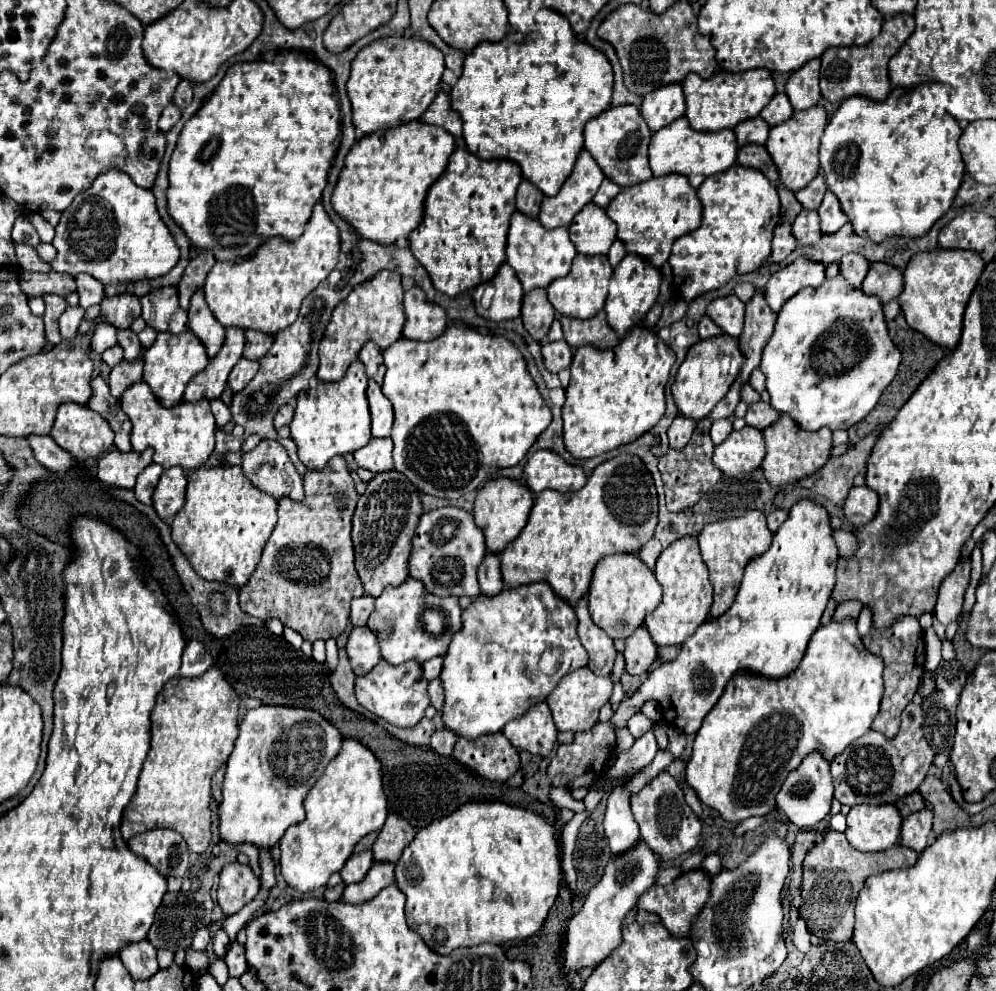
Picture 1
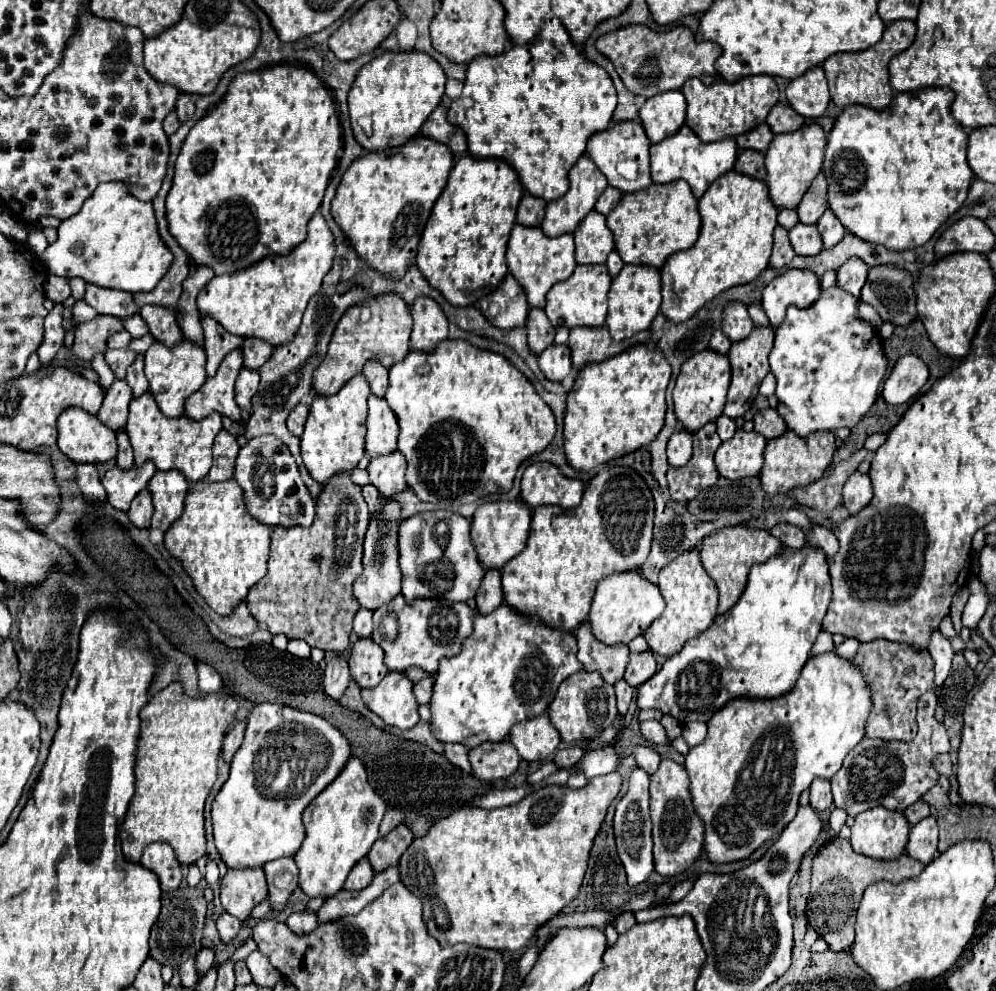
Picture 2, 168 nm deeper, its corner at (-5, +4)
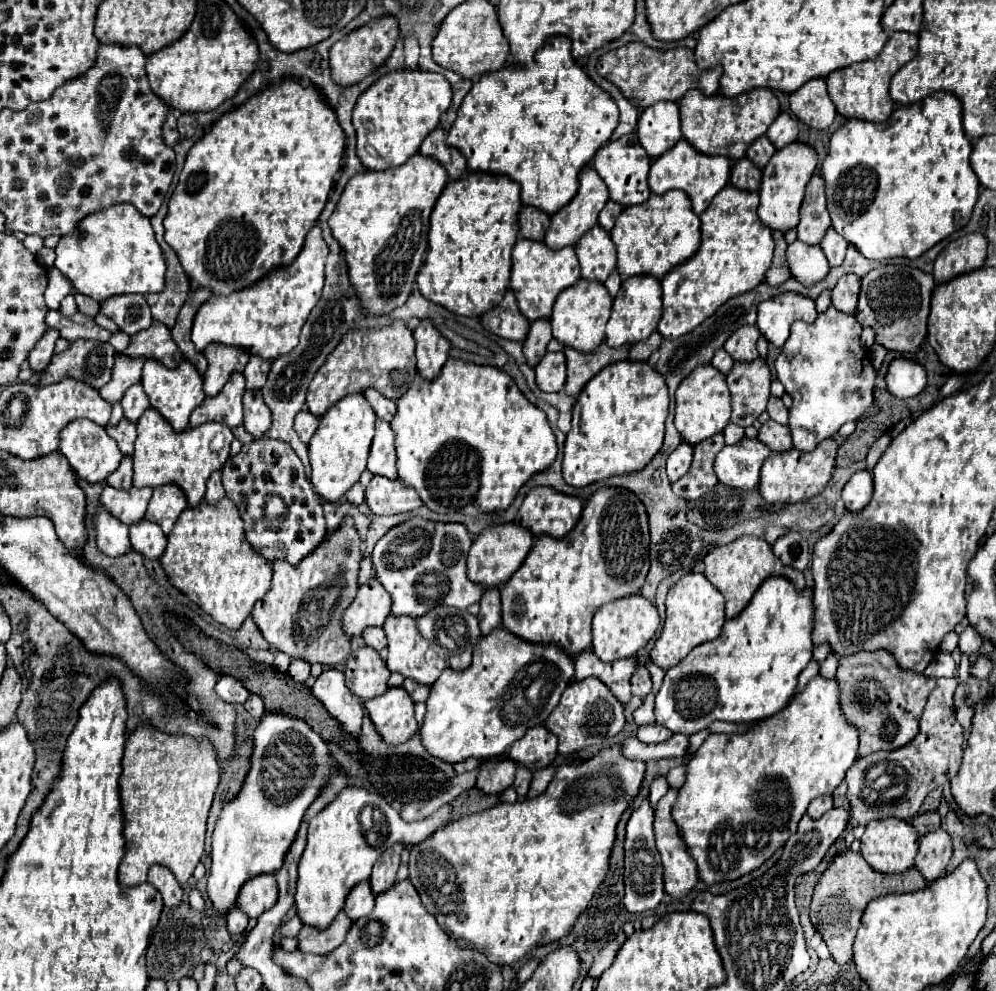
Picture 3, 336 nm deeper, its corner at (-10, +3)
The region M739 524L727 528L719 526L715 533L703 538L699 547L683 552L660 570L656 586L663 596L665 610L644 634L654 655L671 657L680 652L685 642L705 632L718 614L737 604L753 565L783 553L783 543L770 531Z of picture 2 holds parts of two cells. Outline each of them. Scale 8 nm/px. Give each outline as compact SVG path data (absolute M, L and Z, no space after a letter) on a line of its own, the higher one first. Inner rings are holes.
M742 523L739 524L740 526L727 526L727 528L719 526L715 533L703 538L699 546L701 565L718 588L718 614L727 612L737 604L745 590L753 565L780 555L784 549L783 543L771 535L770 531L751 529Z
M699 547L691 548L660 570L656 585L665 602L665 610L653 621L644 637L653 654L671 657L685 642L702 634L718 616L718 588L701 565Z

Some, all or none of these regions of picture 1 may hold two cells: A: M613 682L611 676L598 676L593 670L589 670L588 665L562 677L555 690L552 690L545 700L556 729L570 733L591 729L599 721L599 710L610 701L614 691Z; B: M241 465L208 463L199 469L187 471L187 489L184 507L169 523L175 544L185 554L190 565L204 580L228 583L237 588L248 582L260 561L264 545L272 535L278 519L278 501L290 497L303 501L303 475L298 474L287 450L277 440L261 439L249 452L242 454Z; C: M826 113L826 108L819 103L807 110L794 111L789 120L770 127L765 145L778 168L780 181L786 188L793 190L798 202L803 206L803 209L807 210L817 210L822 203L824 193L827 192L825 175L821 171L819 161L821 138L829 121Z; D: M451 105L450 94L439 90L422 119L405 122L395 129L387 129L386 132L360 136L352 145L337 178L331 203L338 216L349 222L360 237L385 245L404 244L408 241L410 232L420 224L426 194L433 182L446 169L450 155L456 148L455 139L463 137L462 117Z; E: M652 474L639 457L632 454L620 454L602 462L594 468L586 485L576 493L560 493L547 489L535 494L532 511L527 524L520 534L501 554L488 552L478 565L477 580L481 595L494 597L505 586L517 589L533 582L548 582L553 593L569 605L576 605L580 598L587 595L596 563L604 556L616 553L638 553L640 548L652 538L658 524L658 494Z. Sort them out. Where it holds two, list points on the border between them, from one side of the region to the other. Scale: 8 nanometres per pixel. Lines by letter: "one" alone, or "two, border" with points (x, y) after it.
A: one
B: two, border (241, 465), (240, 469), (243, 475), (277, 501)
C: two, border (820, 170), (804, 187), (794, 192)
D: two, border (421, 120), (441, 125), (454, 139)
E: two, border (500, 554), (500, 579), (505, 585)

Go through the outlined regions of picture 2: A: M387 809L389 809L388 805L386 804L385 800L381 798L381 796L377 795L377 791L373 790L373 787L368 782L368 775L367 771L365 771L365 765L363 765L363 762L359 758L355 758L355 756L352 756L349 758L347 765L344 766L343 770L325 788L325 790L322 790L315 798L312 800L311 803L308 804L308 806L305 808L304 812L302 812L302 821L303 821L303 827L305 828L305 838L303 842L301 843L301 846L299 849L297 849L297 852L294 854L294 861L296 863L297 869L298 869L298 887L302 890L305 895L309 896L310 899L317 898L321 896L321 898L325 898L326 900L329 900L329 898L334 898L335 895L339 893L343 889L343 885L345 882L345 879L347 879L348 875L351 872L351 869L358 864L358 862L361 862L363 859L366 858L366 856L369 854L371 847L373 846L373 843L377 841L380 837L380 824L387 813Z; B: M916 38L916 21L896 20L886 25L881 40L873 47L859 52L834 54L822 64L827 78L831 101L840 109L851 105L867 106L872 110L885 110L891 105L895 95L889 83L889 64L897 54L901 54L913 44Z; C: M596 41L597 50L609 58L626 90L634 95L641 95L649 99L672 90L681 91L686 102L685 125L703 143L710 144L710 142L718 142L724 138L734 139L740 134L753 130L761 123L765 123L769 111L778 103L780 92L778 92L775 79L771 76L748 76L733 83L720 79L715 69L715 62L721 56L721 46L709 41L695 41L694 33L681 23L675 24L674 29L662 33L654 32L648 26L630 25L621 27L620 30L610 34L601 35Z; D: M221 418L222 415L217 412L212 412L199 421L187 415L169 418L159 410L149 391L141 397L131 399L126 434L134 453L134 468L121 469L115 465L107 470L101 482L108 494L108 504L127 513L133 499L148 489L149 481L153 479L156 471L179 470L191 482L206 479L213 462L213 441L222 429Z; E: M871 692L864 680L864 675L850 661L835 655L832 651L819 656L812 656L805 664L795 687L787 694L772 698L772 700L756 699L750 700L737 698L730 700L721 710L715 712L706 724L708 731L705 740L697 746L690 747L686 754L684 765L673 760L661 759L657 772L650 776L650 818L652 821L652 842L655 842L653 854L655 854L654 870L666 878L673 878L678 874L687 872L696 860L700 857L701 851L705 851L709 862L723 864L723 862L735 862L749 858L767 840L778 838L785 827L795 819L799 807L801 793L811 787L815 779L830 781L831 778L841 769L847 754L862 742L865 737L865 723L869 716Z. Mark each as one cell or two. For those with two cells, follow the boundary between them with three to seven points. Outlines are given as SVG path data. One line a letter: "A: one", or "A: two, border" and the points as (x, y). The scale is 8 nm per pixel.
A: one
B: one
C: two, border (719, 78), (706, 85), (696, 77), (690, 77), (679, 88), (680, 90)
D: two, border (134, 467), (140, 466), (149, 460), (156, 470)
E: two, border (684, 765), (689, 780), (690, 802), (702, 821), (704, 849)

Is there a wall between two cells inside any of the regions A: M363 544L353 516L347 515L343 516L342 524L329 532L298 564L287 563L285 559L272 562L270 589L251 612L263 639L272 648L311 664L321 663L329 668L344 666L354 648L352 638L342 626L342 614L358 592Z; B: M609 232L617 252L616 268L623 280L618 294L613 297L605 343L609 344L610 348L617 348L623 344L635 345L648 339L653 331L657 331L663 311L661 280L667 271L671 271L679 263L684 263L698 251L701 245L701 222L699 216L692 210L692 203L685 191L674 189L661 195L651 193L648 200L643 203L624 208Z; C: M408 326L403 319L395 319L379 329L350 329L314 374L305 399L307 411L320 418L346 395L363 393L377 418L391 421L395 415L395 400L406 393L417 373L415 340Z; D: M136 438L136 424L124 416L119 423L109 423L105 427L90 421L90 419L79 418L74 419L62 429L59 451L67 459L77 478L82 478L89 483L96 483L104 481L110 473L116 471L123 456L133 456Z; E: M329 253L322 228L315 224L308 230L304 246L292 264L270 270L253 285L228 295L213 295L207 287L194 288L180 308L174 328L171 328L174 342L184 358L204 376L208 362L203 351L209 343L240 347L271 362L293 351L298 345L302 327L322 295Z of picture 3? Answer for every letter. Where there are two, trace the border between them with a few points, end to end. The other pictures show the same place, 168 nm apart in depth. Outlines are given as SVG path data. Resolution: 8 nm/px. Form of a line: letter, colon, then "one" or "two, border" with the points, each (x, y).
A: one
B: two, border (623, 279), (634, 274), (652, 274), (660, 280)
C: two, border (363, 392), (367, 387), (372, 386), (394, 400)
D: two, border (105, 427), (105, 430), (123, 455)
E: two, border (213, 295), (197, 309), (191, 326), (191, 341), (195, 348), (202, 352)

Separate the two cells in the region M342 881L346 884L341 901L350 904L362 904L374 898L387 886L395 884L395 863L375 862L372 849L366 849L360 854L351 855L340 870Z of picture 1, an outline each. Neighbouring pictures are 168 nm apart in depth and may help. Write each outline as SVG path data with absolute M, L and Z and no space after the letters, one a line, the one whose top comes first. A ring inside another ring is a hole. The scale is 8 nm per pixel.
M366 849L360 854L351 855L340 870L342 881L346 885L360 882L374 863L372 849Z
M375 862L363 880L346 885L341 901L362 904L392 884L395 884L395 863Z

